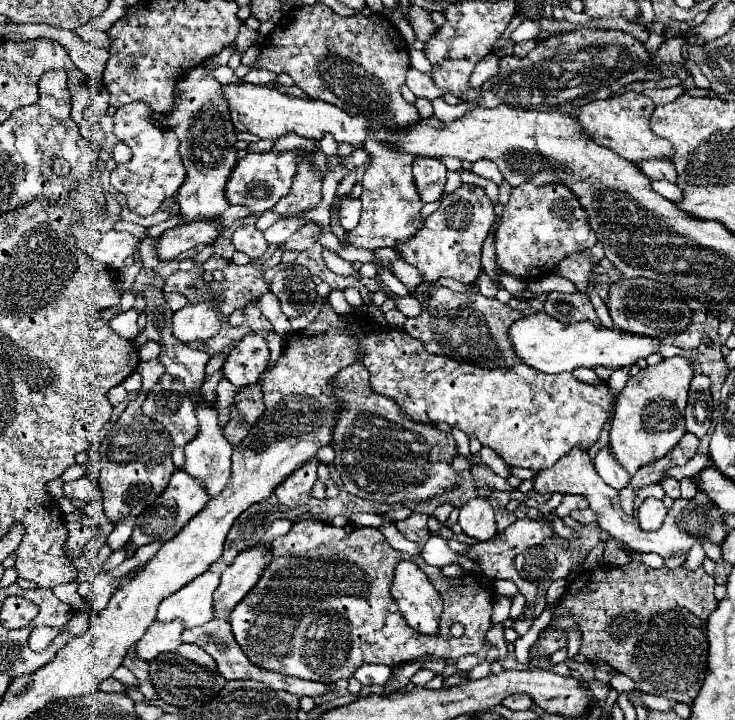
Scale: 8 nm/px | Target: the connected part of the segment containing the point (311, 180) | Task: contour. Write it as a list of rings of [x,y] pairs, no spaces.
[[[299,160],[291,192],[273,206],[273,212],[283,216],[285,212],[315,208],[321,202],[321,180],[323,176],[317,174],[311,160]]]

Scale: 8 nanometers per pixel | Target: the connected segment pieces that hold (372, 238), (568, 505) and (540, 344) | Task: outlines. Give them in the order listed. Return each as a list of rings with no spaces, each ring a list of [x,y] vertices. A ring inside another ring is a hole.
[[[369,134],[369,140],[365,140],[365,150],[371,154],[371,162],[361,182],[363,210],[361,210],[361,220],[357,228],[349,232],[347,242],[369,250],[375,250],[379,246],[393,248],[395,240],[411,238],[423,224],[421,220],[417,220],[417,214],[423,204],[419,200],[412,174],[416,157],[411,154],[401,154],[399,150],[393,150],[393,146],[385,146],[385,142],[377,142],[373,134]]]
[[[567,494],[555,512],[557,512],[559,518],[563,518],[563,516],[567,516],[571,510],[584,510],[587,508],[589,508],[589,504],[583,496],[579,494],[575,494],[575,496],[573,496],[573,494]]]
[[[531,314],[521,320],[517,320],[509,328],[509,336],[513,340],[513,348],[519,354],[519,358],[533,366],[535,370],[547,372],[547,374],[559,374],[559,372],[573,372],[575,368],[621,368],[621,366],[633,366],[637,360],[647,358],[649,354],[655,354],[663,340],[645,336],[645,334],[629,334],[623,330],[613,330],[603,324],[593,322],[575,322],[575,324],[563,324],[547,314]]]

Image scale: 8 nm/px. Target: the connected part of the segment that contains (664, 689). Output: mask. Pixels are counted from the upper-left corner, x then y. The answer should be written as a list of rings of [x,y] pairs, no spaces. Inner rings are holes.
[[[629,562],[625,566],[601,566],[597,570],[581,572],[571,584],[567,594],[557,602],[555,610],[569,612],[581,632],[581,654],[591,662],[607,662],[613,670],[629,676],[639,690],[655,696],[665,696],[673,702],[691,704],[707,674],[707,620],[709,614],[717,608],[717,600],[713,596],[715,580],[705,574],[703,568],[695,572],[687,572],[685,568],[649,568],[641,562]]]

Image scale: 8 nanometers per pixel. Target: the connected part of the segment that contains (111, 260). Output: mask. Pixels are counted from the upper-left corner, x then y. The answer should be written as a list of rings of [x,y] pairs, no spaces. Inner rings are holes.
[[[109,230],[109,232],[105,232],[99,240],[91,242],[91,244],[85,248],[85,254],[89,254],[91,258],[107,264],[107,266],[113,268],[113,270],[121,270],[123,260],[135,252],[137,242],[139,242],[139,240],[133,238],[133,236],[127,234],[127,232]]]

